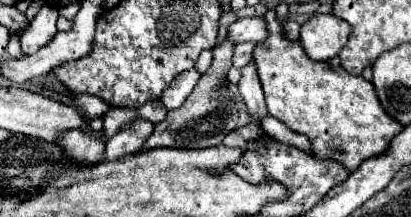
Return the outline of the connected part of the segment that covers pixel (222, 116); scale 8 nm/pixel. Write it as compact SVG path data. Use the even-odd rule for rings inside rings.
M226 39L224 43L220 43L220 45L216 45L212 49L214 61L208 67L208 71L200 77L198 85L188 95L188 99L182 103L182 107L170 111L166 115L166 119L156 125L154 133L146 141L144 149L148 149L148 147L150 149L154 149L154 147L176 147L176 149L204 149L204 147L214 147L214 145L220 145L222 139L230 131L236 129L238 107L236 107L236 101L230 95L230 89L222 87L222 91L216 91L218 85L226 83L228 69L232 67L232 63L230 63L232 51L234 51L234 43L230 43L230 39Z

